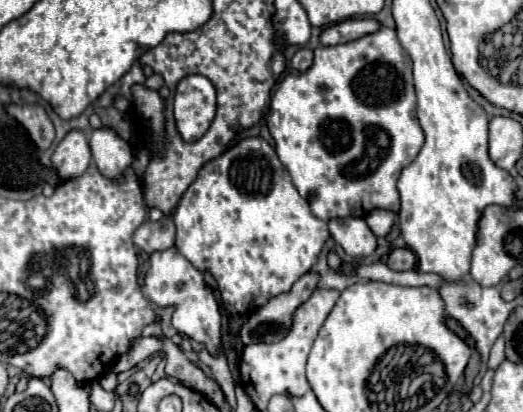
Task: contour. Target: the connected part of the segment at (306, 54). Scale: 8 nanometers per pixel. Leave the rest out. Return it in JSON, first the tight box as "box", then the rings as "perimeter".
{"box":[291,48,313,72],"perimeter":[[[301,48],[293,58],[291,58],[291,66],[299,72],[307,72],[313,66],[313,50],[311,48]]]}

